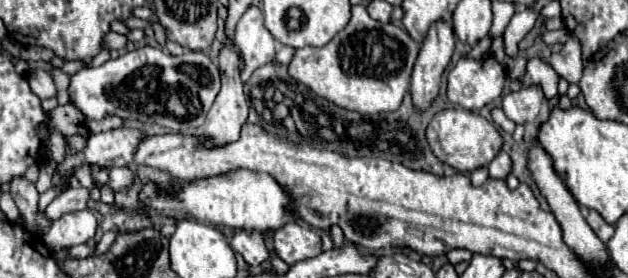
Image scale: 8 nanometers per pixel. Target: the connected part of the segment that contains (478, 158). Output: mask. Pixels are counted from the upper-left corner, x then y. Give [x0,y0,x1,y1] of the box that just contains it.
[427,108,503,172]

